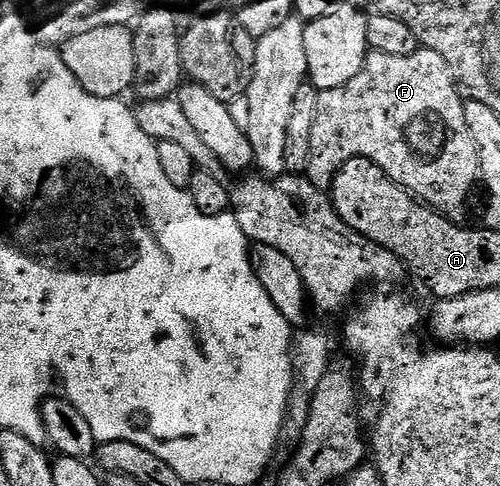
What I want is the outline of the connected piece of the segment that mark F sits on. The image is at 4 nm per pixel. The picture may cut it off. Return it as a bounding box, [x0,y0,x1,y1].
[306,48,480,220]

